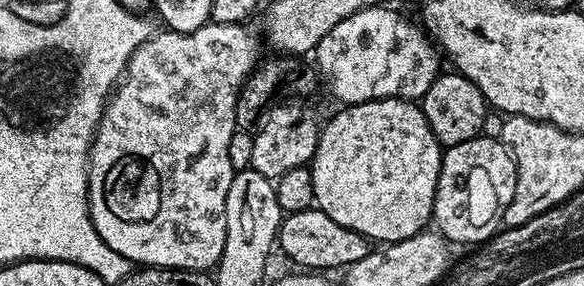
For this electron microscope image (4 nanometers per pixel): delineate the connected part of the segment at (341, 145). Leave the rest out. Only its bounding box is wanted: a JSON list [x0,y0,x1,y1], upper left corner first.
[309,99,444,245]

